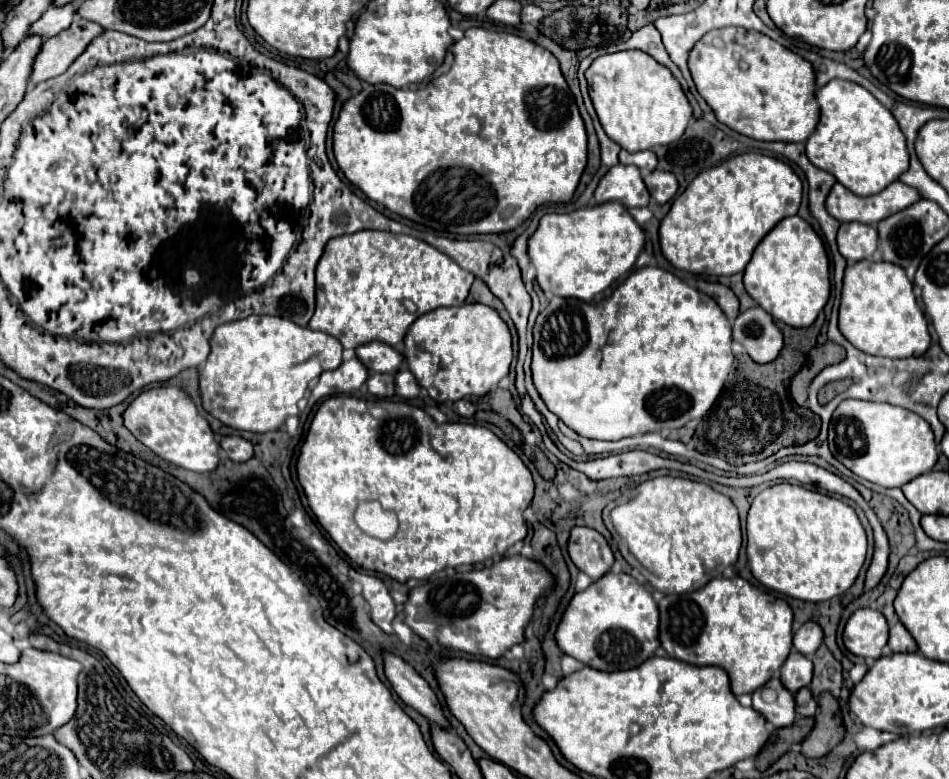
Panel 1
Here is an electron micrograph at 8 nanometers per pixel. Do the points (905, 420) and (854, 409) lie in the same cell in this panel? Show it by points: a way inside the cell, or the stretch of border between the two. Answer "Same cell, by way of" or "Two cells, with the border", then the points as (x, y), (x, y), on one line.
Same cell, by way of (881, 423)

